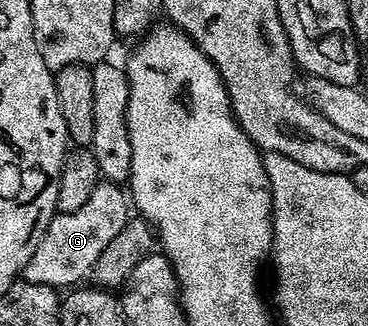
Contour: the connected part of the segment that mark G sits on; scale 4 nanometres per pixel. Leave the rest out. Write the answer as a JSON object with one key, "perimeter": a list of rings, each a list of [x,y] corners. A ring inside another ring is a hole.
{"perimeter":[[[100,181],[89,201],[85,201],[77,213],[56,214],[52,219],[33,257],[29,257],[23,266],[22,282],[49,285],[56,289],[71,289],[82,284],[86,280],[83,278],[94,272],[97,257],[101,257],[105,245],[109,245],[109,241],[113,241],[113,237],[117,237],[126,225],[129,218],[127,207],[129,211],[128,192],[118,182]]]}

